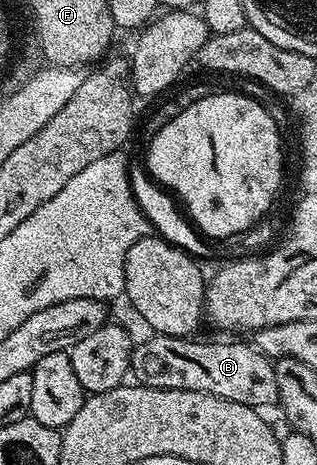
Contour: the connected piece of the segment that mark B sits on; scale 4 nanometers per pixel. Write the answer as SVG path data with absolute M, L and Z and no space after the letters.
M151 335L148 341L143 341L134 346L131 351L130 372L134 380L140 385L148 385L154 389L172 389L173 391L201 391L205 395L217 395L221 399L229 399L233 403L245 403L252 407L264 407L263 405L275 405L279 399L279 388L277 387L277 375L272 358L264 355L260 349L256 349L254 344L243 341L195 341L199 339L188 339L186 337L164 337L162 335Z

